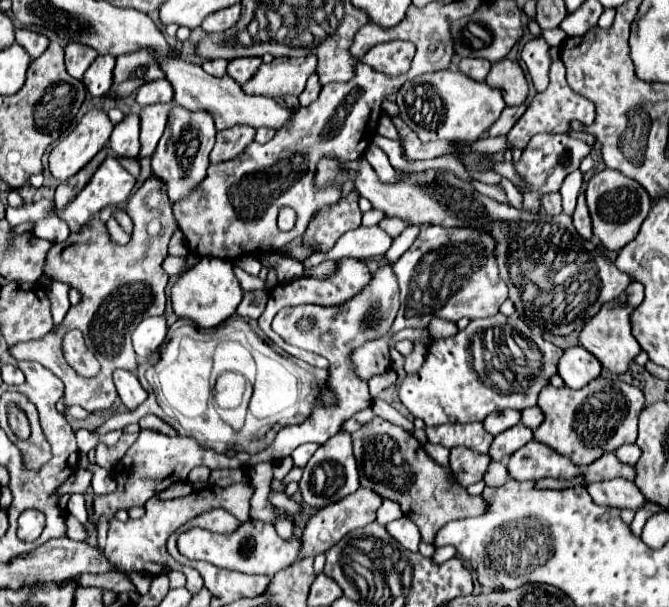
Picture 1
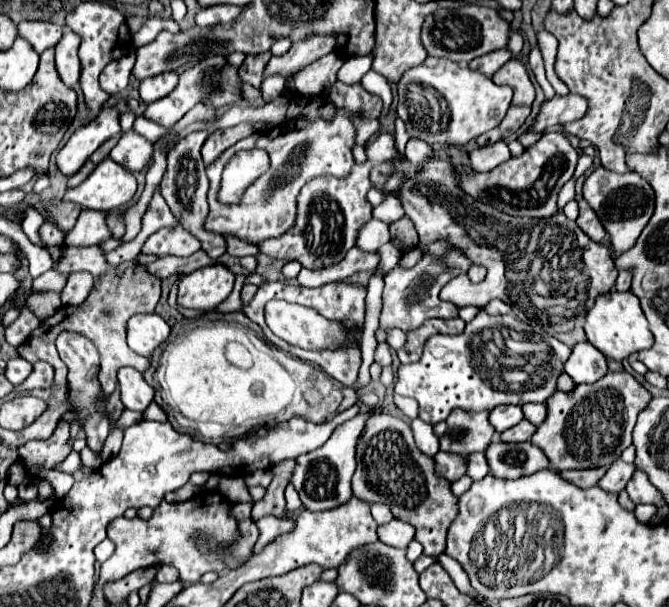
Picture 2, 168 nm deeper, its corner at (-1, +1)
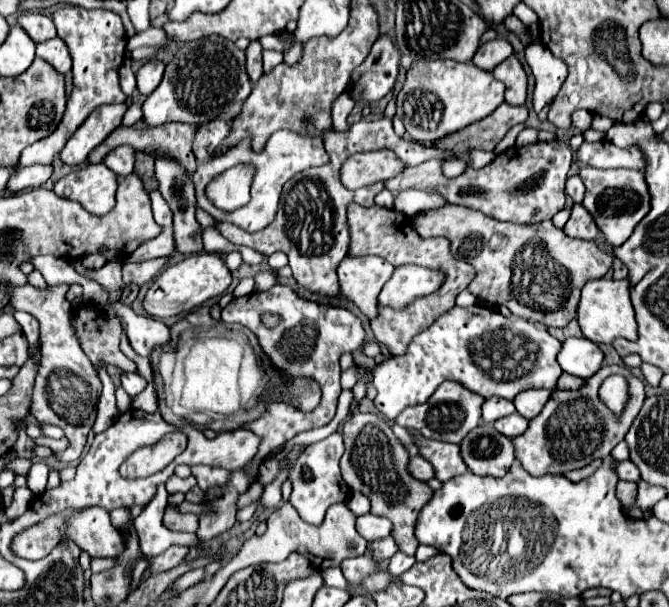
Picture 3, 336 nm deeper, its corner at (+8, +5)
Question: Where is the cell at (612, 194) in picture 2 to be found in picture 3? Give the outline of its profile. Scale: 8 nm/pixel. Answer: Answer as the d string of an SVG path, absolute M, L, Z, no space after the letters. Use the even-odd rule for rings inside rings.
M582 167L580 177L586 185L586 197L582 205L594 217L598 229L604 233L606 241L614 247L620 247L634 231L634 227L646 217L650 211L650 193L644 181L642 171L634 169L594 169Z

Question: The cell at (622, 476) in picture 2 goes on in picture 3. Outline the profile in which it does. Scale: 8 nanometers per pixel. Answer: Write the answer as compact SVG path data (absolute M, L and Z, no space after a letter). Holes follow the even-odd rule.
M632 461L618 463L616 471L618 471L620 479L624 479L624 481L640 481L640 471L638 471L638 467Z

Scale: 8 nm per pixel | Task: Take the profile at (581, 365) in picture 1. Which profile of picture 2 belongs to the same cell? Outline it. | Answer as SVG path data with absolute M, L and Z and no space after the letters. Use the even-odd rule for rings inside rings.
M577 343L571 357L565 363L565 373L579 383L595 383L607 373L605 355L591 343Z

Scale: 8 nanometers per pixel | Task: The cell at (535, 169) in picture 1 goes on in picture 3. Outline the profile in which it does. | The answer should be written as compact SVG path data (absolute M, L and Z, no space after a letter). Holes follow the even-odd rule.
M564 141L534 143L526 147L510 147L508 151L496 155L496 159L482 167L468 167L460 177L446 179L440 169L440 161L430 159L416 167L404 169L400 175L384 181L384 189L398 195L408 189L438 189L450 203L466 205L478 209L498 221L512 223L540 223L552 219L560 209L564 209L564 183L572 163L572 151Z

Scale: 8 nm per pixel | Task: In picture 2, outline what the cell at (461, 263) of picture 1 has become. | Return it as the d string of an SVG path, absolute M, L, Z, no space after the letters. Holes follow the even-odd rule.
M437 239L431 243L419 243L421 249L421 259L415 267L401 267L395 265L387 275L385 275L385 291L383 291L383 311L381 311L381 323L375 333L377 343L383 343L387 337L389 329L401 329L401 331L413 331L421 327L427 319L441 317L441 319L451 319L459 315L459 307L441 301L439 293L441 289L455 279L461 273L467 273L469 267L473 265L471 259L465 257L465 253L451 245L447 239Z

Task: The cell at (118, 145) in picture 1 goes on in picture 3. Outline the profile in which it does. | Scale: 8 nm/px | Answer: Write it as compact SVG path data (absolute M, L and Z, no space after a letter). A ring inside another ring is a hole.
M118 147L116 151L108 153L108 157L104 159L104 163L118 177L126 177L134 169L134 149L132 147Z

